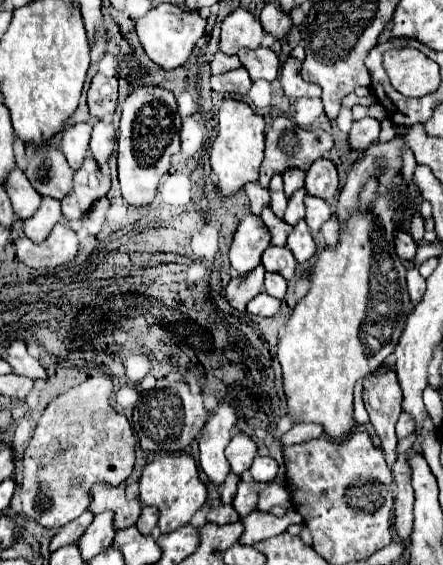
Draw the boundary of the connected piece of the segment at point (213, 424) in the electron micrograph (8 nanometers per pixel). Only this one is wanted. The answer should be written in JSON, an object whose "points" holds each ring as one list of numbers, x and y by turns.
{"points":[[219,403,211,413,199,437,199,465,203,473,215,483,221,485,227,477,229,463,225,459,225,445,231,441,231,429,237,423,237,413,229,403]]}

